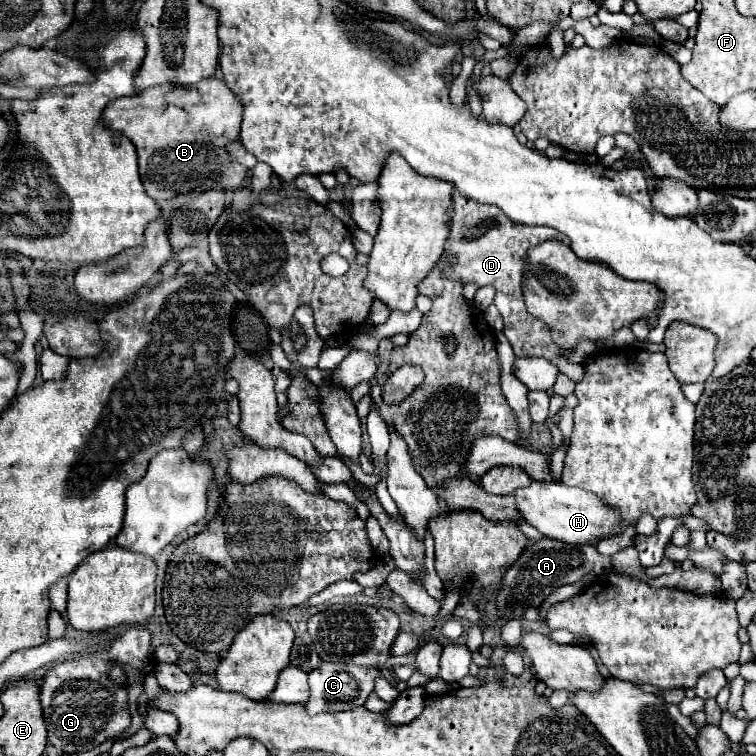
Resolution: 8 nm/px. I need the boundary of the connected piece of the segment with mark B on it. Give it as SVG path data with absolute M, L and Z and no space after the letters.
M205 78L193 86L161 84L145 88L137 96L117 98L107 104L103 120L111 130L125 134L135 144L147 196L165 202L193 192L213 176L217 176L215 184L227 186L227 190L243 188L247 168L227 152L227 146L239 140L241 114L241 98L223 80Z

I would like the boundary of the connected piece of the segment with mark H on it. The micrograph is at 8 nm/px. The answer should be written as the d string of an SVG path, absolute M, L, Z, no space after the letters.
M533 480L527 488L513 492L517 500L517 510L521 516L535 526L543 536L563 540L567 544L591 544L595 538L611 536L619 514L603 504L595 494L583 492L579 488L567 488L561 482L539 482Z

